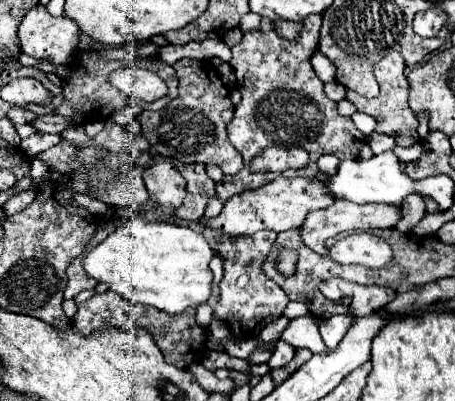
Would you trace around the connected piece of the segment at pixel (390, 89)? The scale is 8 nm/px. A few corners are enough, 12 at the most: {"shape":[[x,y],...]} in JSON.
{"shape":[[386,53],[374,65],[376,99],[346,89],[360,113],[376,119],[376,131],[396,145],[420,143],[408,105],[402,55]]}

